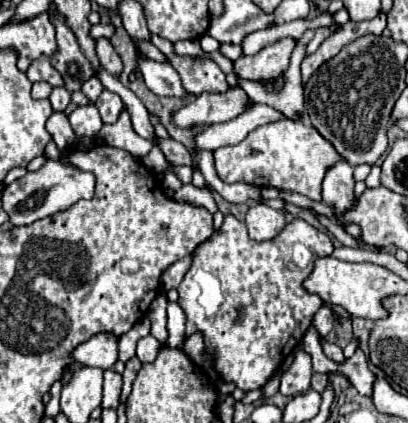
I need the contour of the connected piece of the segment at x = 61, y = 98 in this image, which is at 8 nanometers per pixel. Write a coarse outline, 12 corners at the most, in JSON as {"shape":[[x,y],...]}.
{"shape":[[54,87],[50,103],[54,111],[64,111],[70,103],[66,87]]}

